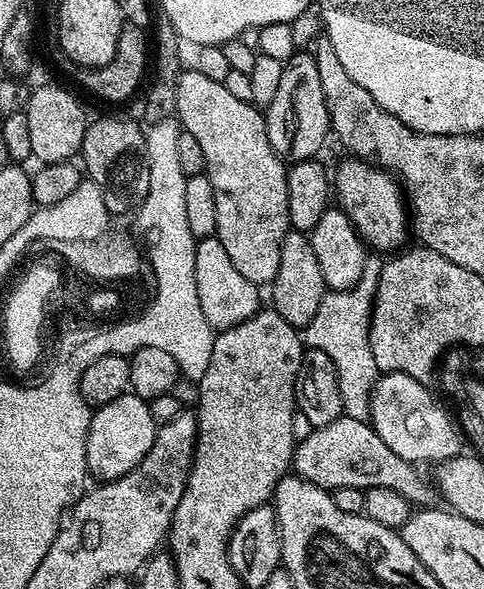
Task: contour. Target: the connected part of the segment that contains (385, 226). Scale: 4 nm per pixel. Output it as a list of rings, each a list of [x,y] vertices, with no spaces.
[[[347,159],[337,166],[336,172],[334,168],[335,203],[348,215],[369,249],[388,252],[384,254],[403,249],[404,239],[410,236],[410,212],[406,207],[406,196],[400,181],[391,172],[367,164],[365,160]]]

